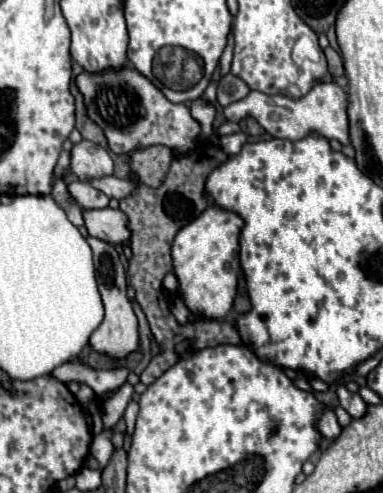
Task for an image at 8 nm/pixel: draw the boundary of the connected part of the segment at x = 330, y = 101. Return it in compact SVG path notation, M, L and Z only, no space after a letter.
M334 82L316 84L306 96L292 100L288 96L276 94L268 96L252 90L244 100L238 100L224 108L224 116L228 122L238 122L242 118L254 118L268 134L274 138L286 140L302 140L308 134L316 132L326 140L338 140L342 146L348 144L348 120L346 120L346 92Z

